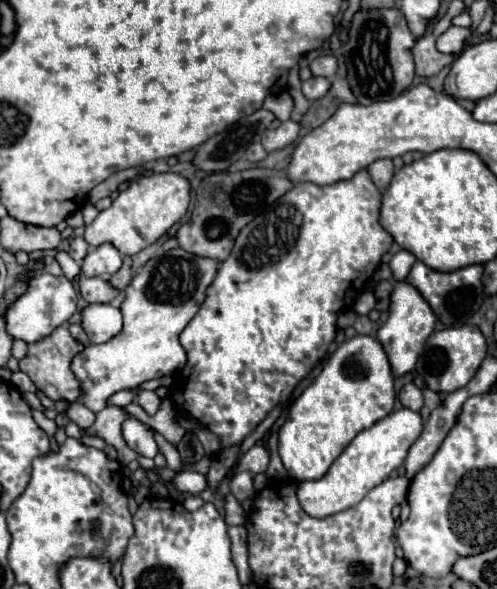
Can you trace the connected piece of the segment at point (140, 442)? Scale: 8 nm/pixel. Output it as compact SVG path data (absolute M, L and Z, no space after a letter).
M128 419L128 423L124 423L124 439L128 443L130 449L134 449L138 455L142 457L150 457L154 459L158 453L158 445L152 437L152 431L148 425L140 423L138 419Z

